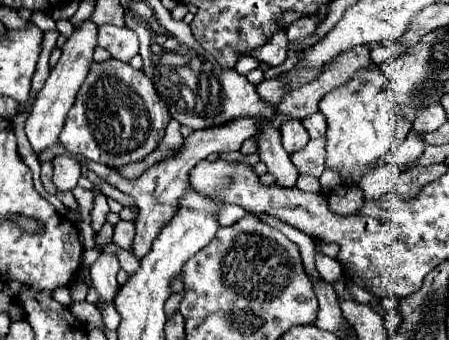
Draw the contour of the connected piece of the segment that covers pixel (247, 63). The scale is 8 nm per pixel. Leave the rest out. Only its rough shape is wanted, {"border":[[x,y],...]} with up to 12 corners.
{"border":[[244,56],[236,66],[240,74],[246,76],[248,72],[260,68],[258,58]]}

